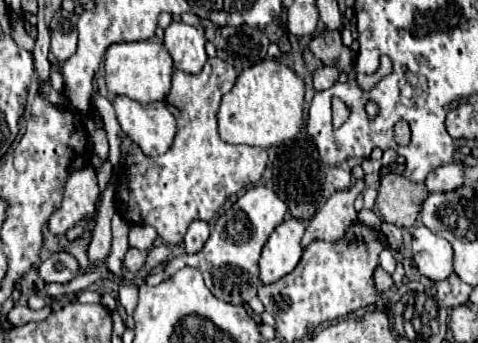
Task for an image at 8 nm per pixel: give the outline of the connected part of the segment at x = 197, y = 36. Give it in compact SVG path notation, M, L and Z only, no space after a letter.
M172 21L164 31L164 47L170 53L174 67L184 73L202 71L208 55L204 51L204 31L198 31L192 25Z

